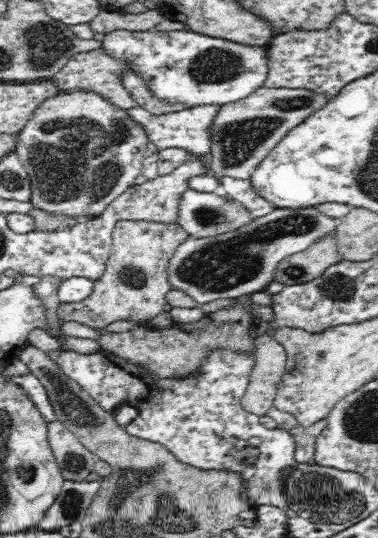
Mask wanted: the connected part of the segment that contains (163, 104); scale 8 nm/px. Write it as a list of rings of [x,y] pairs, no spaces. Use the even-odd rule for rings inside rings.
[[[134,72],[122,74],[122,86],[130,93],[132,100],[136,101],[136,106],[140,106],[152,114],[168,114],[185,109],[180,106],[180,103],[170,103],[170,101],[164,101],[154,96],[150,87],[146,85],[146,81]]]

